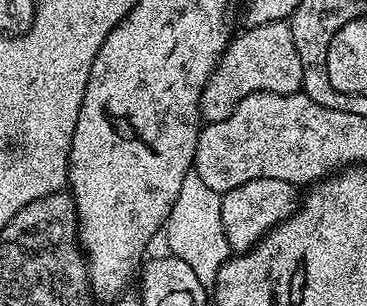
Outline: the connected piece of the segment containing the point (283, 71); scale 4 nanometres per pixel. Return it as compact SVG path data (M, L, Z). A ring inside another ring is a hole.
M281 21L248 27L229 42L210 81L206 81L200 98L200 117L205 124L226 121L226 117L238 109L238 101L254 93L294 95L303 85L302 57L298 57L291 26Z

